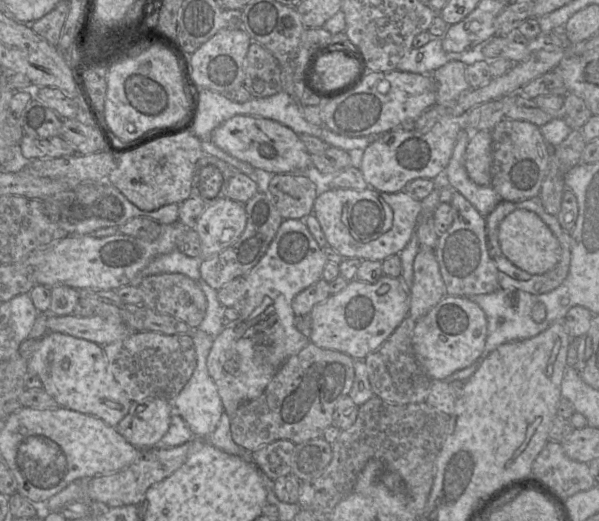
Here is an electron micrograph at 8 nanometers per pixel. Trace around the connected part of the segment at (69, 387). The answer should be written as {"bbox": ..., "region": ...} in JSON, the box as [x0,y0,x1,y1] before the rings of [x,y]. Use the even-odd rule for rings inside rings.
{"bbox":[28,332,132,428],"region":[[[48,332],[28,360],[28,370],[39,376],[43,389],[63,408],[100,418],[114,428],[129,412],[132,401],[111,374],[103,347],[94,342]]]}

